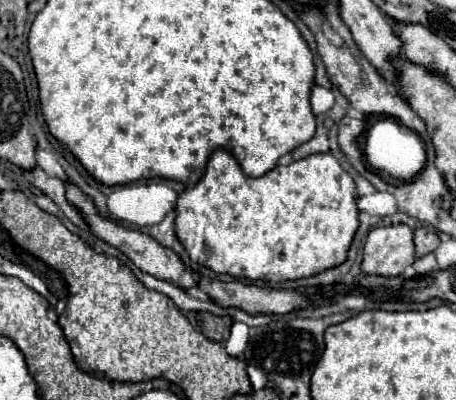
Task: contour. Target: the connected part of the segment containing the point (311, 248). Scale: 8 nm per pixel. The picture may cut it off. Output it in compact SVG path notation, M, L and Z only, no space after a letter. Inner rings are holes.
M216 150L206 166L206 172L202 176L202 180L194 186L184 190L178 196L178 204L176 204L176 236L182 242L182 246L186 248L188 256L192 258L192 262L206 266L210 270L214 270L216 274L230 274L234 278L248 278L248 280L268 280L268 282L282 282L282 280L298 280L298 278L306 278L312 274L318 274L322 270L340 266L346 258L348 258L348 248L352 244L352 238L358 230L360 222L358 222L358 206L356 206L356 184L352 180L352 176L338 164L338 160L332 154L316 154L316 156L308 156L302 160L294 160L288 166L276 166L270 172L266 172L260 178L248 178L240 164L236 162L236 158L226 152L226 150Z

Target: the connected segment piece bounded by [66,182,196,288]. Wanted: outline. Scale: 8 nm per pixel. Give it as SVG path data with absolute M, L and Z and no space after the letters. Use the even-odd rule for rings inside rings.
M70 182L66 184L66 198L68 198L70 204L74 204L74 206L78 206L78 208L82 210L82 214L86 216L86 222L90 224L92 232L94 232L98 238L102 238L104 242L108 242L108 244L120 248L142 272L148 272L148 274L152 274L152 276L156 276L156 278L168 280L168 282L172 282L172 284L176 284L176 286L182 286L182 288L192 288L192 286L196 286L196 280L194 280L192 272L184 268L184 264L180 262L178 254L174 254L170 248L160 246L154 238L150 238L150 236L146 236L146 234L142 234L142 232L136 232L136 230L124 228L124 226L118 226L114 220L102 218L102 216L96 212L92 200L90 200L78 186L74 186L74 184L70 184Z

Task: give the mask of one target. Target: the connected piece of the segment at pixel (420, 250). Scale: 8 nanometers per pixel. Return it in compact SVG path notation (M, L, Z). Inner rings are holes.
M420 226L420 228L414 230L414 244L416 244L416 256L420 258L420 256L426 256L426 254L434 252L440 244L440 238L438 238L436 232Z

